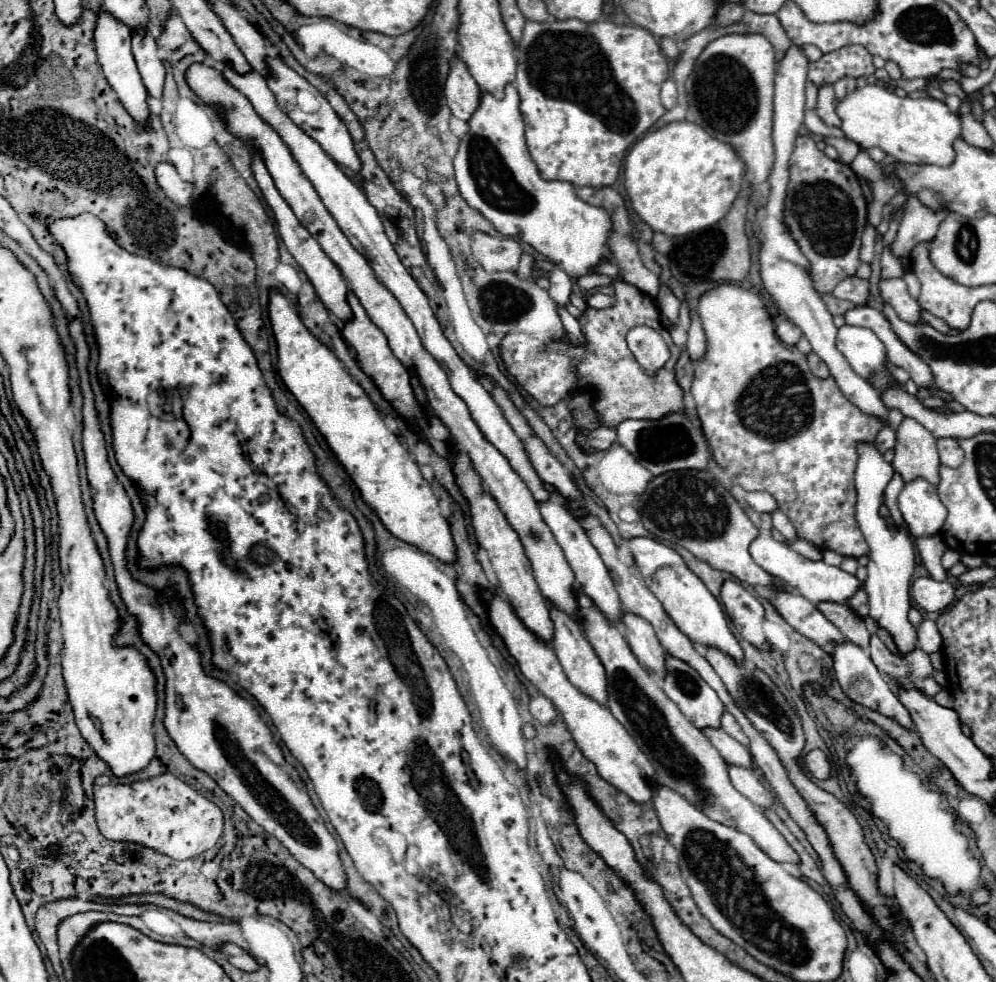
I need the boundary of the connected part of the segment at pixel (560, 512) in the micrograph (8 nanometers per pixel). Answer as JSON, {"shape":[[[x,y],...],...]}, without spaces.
{"shape":[[[551,499],[541,501],[539,509],[541,509],[541,515],[543,515],[543,521],[547,523],[547,527],[551,529],[555,541],[563,549],[565,559],[569,561],[569,565],[571,565],[571,569],[575,573],[575,581],[579,583],[579,587],[583,589],[583,593],[593,599],[593,603],[605,613],[605,617],[609,617],[611,621],[617,621],[623,615],[623,609],[621,609],[621,603],[619,603],[619,595],[615,591],[615,585],[611,581],[611,575],[609,575],[605,563],[601,561],[597,549],[591,545],[589,537],[585,535],[583,527],[579,525],[579,521],[561,503],[555,503]]]}

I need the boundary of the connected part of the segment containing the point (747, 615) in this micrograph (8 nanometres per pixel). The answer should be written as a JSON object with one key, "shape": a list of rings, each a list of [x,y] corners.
{"shape":[[[727,579],[721,585],[721,603],[731,623],[751,645],[759,649],[769,649],[761,629],[763,605],[753,593],[749,593],[741,583]]]}

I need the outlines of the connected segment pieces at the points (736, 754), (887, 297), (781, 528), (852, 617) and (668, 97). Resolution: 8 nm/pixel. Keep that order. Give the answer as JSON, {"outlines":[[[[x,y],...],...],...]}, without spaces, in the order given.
{"outlines":[[[[721,727],[713,729],[701,729],[703,735],[711,741],[711,745],[721,753],[721,757],[733,765],[741,765],[741,767],[751,767],[751,753],[749,749],[745,749],[741,743],[737,743],[733,737],[729,737]]],[[[889,279],[889,281],[881,281],[879,283],[881,289],[881,297],[885,303],[889,303],[897,315],[903,321],[909,323],[921,323],[921,307],[917,303],[917,299],[913,299],[907,291],[907,285],[903,279]]],[[[777,509],[773,511],[773,527],[785,537],[785,539],[797,539],[797,533],[795,533],[795,527],[791,525],[791,521]]],[[[821,603],[819,605],[821,613],[825,613],[825,617],[829,617],[829,621],[833,621],[833,625],[837,625],[837,629],[845,635],[847,641],[867,649],[869,647],[869,639],[871,633],[865,627],[865,621],[861,617],[857,617],[849,607],[839,605],[839,603]]],[[[667,79],[663,85],[661,85],[661,103],[665,109],[671,109],[677,101],[677,87],[675,87],[675,81],[673,79]]]]}

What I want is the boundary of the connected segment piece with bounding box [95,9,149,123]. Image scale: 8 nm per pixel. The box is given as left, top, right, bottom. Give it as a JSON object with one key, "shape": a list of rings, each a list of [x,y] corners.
{"shape":[[[101,9],[97,13],[97,29],[95,29],[95,49],[97,49],[97,57],[99,57],[99,65],[103,67],[103,73],[109,81],[109,85],[117,91],[119,101],[123,103],[123,107],[131,113],[131,117],[139,123],[147,121],[149,111],[147,111],[147,89],[141,81],[141,75],[137,71],[135,59],[131,55],[131,33],[129,29],[125,29],[125,25],[121,25],[121,21],[117,21],[115,17],[109,17],[109,13],[105,13],[105,9]]]}

